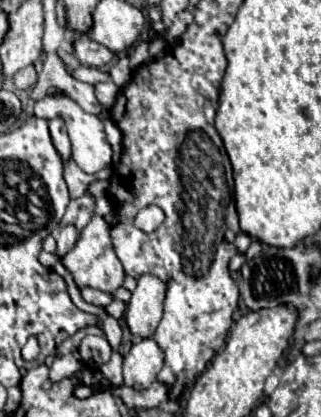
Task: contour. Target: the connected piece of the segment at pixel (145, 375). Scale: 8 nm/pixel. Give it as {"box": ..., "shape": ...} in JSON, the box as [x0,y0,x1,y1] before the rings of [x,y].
{"box":[123,338,163,388],"shape":[[[143,338],[133,344],[129,354],[123,358],[123,378],[127,386],[149,388],[159,370],[163,368],[163,350],[153,338]]]}

